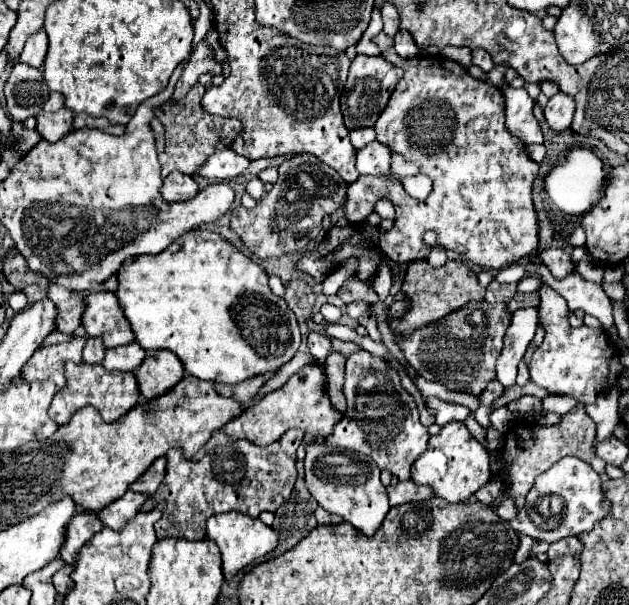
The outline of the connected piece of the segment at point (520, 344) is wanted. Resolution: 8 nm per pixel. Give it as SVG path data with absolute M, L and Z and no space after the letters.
M533 307L519 309L519 311L513 313L511 325L509 325L509 329L505 333L503 351L499 355L499 365L497 365L499 383L503 387L515 385L517 365L523 359L525 349L527 349L527 345L531 343L531 339L535 335L537 323L539 323L539 313Z

